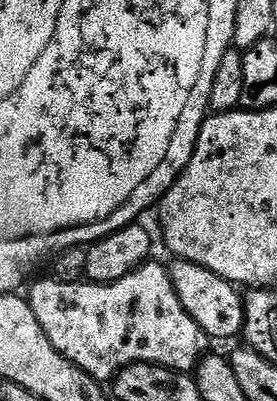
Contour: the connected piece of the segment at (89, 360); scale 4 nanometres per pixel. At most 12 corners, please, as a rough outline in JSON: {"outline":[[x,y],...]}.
{"outline":[[167,264],[35,278],[32,313],[93,379],[197,372],[212,340]]}

